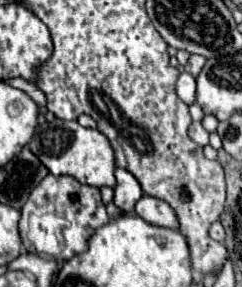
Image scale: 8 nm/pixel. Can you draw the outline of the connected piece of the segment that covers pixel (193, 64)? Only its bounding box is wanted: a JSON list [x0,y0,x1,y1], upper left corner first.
[184,54,206,76]

